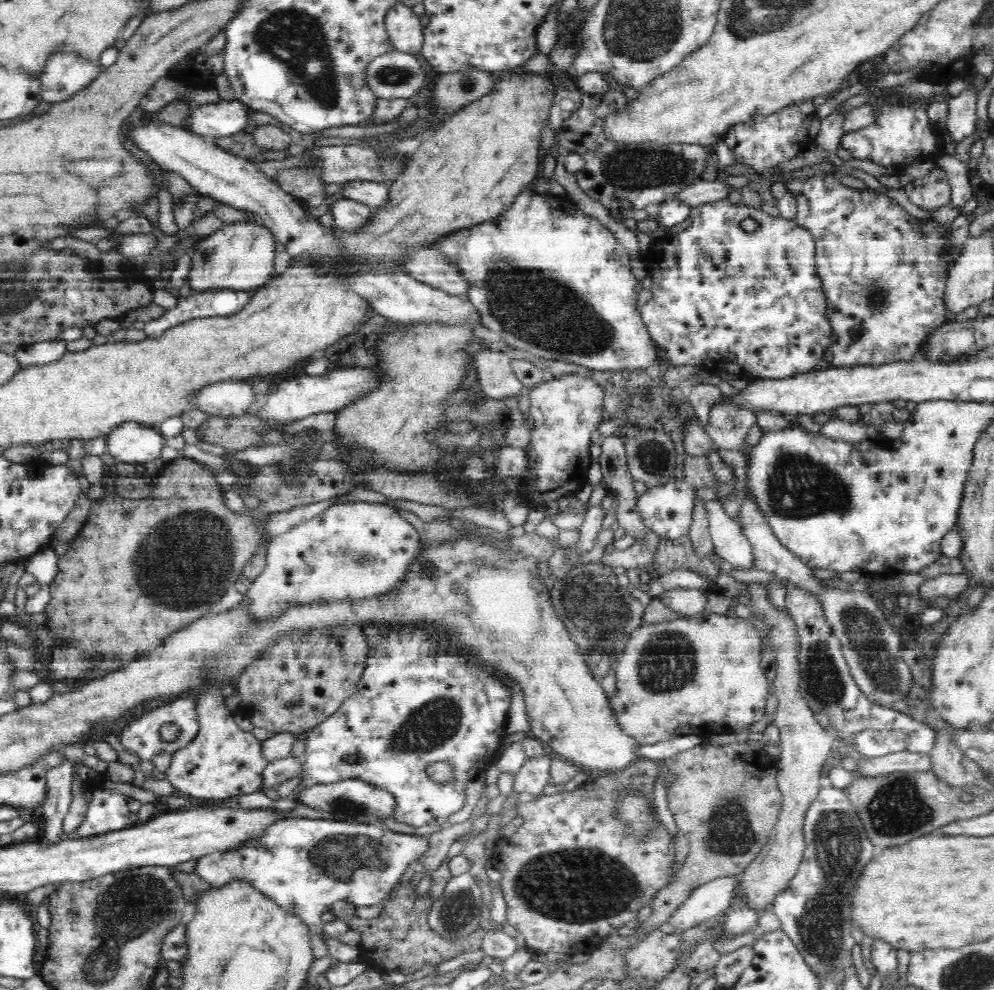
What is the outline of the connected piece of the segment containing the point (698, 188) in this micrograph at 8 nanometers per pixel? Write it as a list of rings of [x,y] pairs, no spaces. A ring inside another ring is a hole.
[[[732,175],[715,180],[702,179],[701,181],[694,181],[692,185],[686,185],[676,196],[670,197],[665,202],[658,203],[654,207],[648,208],[649,219],[655,220],[657,218],[658,208],[662,204],[681,203],[695,207],[709,202],[728,199],[727,196],[731,187],[738,189],[750,183],[751,180],[749,177]]]

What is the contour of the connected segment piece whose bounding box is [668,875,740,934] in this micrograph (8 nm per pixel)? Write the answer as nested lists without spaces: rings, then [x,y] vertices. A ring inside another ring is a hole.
[[[738,875],[716,878],[697,886],[668,924],[682,934],[692,926],[722,915],[731,905],[736,883],[740,883]]]

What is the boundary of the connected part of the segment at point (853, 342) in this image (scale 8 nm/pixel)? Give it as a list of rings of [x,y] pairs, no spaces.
[[[834,174],[813,175],[812,177],[805,177],[804,180],[790,180],[786,185],[787,192],[794,194],[797,202],[797,218],[795,222],[799,226],[806,228],[814,236],[817,273],[822,281],[822,288],[826,295],[826,318],[830,321],[830,326],[835,336],[835,343],[826,349],[823,357],[834,367],[886,365],[891,362],[906,362],[918,358],[918,352],[922,350],[922,346],[928,341],[932,332],[947,321],[943,294],[945,293],[949,272],[948,258],[950,258],[950,250],[954,246],[952,236],[950,236],[951,229],[948,226],[940,226],[933,218],[920,219],[910,215],[900,204],[886,194],[880,194],[872,189],[859,191],[843,185],[834,177]]]

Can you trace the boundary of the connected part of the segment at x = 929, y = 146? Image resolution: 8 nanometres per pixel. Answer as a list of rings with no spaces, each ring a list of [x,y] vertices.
[[[912,100],[912,104],[892,106],[886,104],[876,110],[874,124],[856,131],[845,132],[841,135],[840,145],[844,150],[852,153],[852,158],[872,160],[884,167],[911,164],[916,160],[936,159],[945,154],[940,138],[936,138],[934,130],[930,128],[927,113],[927,100]]]

